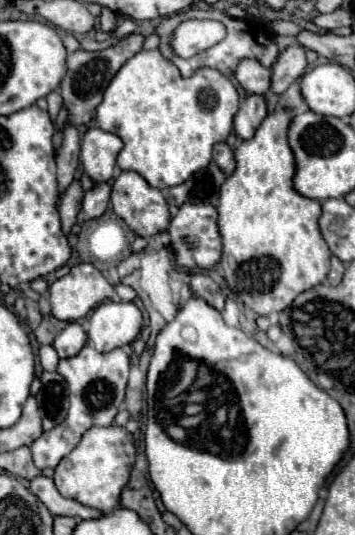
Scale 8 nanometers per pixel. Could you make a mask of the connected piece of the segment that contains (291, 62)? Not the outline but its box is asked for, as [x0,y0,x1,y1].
[271,47,307,95]

